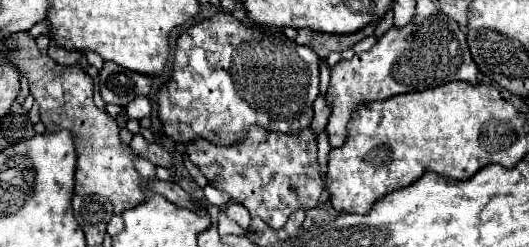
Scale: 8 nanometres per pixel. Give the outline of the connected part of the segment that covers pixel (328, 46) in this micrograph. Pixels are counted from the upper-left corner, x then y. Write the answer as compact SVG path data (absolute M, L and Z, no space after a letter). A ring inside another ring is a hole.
M365 27L365 31L357 31L357 35L321 35L317 31L299 31L297 43L311 47L321 59L327 59L329 53L341 53L345 49L351 49L361 39L373 35L375 27Z

